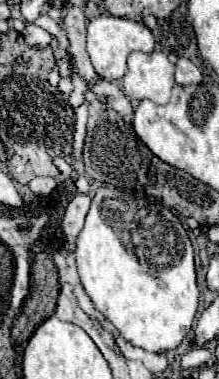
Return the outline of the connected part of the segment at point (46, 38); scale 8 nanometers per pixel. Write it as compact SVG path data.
M27 23L25 31L23 31L23 37L25 37L25 43L29 47L35 47L35 49L45 49L51 43L51 35L45 29L41 29L33 23Z

